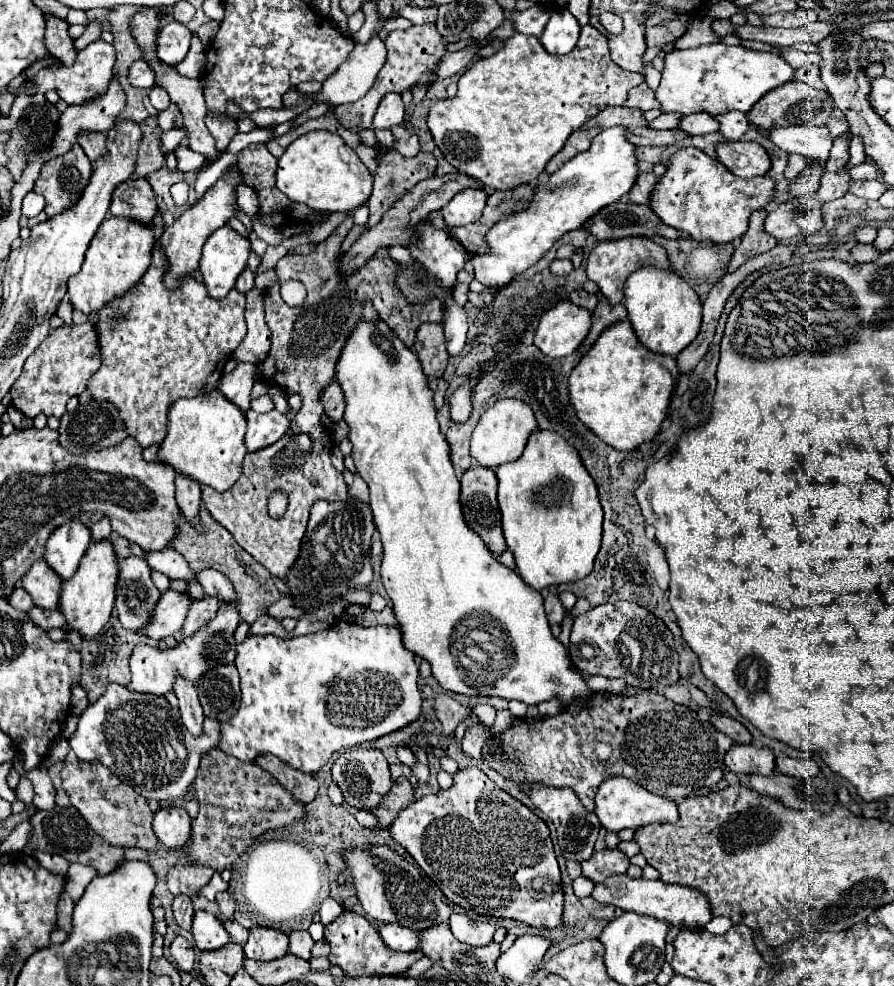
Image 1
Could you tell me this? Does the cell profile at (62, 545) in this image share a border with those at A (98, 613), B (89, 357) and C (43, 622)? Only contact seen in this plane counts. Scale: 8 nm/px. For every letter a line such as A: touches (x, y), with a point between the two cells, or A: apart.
A: touches (79, 563)
B: apart
C: apart

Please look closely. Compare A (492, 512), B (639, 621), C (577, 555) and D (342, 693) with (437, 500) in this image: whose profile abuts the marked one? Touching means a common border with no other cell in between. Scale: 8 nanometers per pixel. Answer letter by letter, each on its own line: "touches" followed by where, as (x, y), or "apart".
A: touches (467, 523)
B: touches (571, 661)
C: touches (526, 582)
D: touches (404, 646)

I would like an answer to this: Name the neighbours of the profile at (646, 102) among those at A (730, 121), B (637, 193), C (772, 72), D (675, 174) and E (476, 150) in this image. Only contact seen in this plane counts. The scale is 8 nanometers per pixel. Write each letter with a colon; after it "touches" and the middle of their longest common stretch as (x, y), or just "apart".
A: apart
B: apart
C: touches (656, 100)
D: apart
E: touches (631, 88)

